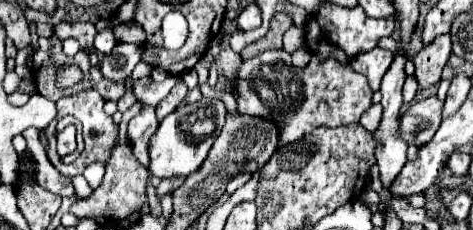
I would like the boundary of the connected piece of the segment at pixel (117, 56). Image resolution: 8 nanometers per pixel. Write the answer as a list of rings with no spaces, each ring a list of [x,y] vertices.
[[[117,43],[111,53],[99,61],[99,71],[111,81],[125,81],[131,77],[135,65],[141,61],[141,47],[133,43]]]

